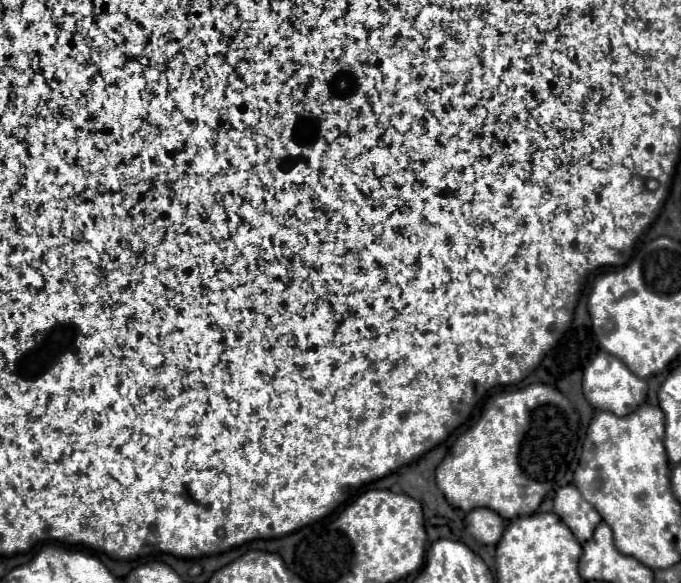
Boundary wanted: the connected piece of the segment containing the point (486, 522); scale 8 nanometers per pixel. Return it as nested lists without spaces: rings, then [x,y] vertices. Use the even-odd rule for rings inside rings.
[[[476,508],[466,514],[466,530],[482,544],[496,544],[504,532],[504,520],[490,508]]]

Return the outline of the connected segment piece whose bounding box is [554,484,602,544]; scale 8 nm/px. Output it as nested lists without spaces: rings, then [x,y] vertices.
[[[574,484],[562,486],[554,494],[554,512],[572,530],[576,540],[584,544],[592,538],[594,528],[602,522],[600,514],[590,502],[586,502]]]

